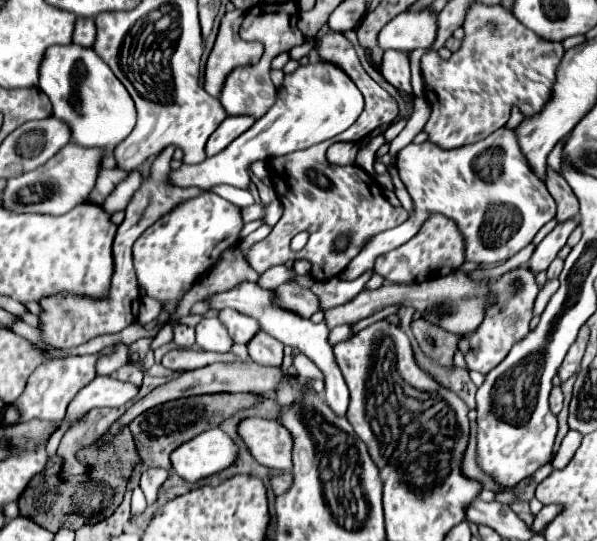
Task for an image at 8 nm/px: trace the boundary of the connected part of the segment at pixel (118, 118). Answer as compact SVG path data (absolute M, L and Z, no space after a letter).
M77 44L53 46L41 64L39 88L49 96L53 114L71 128L71 142L111 154L133 130L137 112L133 98L109 66L91 50Z

